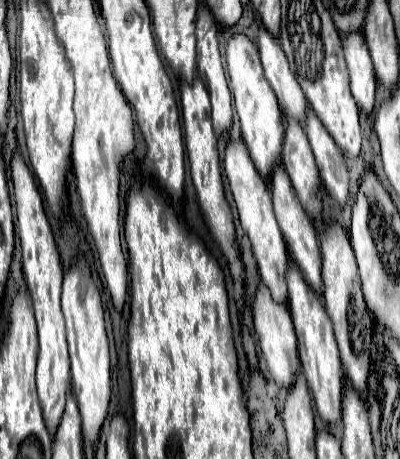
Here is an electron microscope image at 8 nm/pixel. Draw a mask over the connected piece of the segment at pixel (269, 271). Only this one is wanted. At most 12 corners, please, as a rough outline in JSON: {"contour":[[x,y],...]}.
{"contour":[[242,139],[224,171],[260,279],[286,303],[286,249],[268,183]]}

